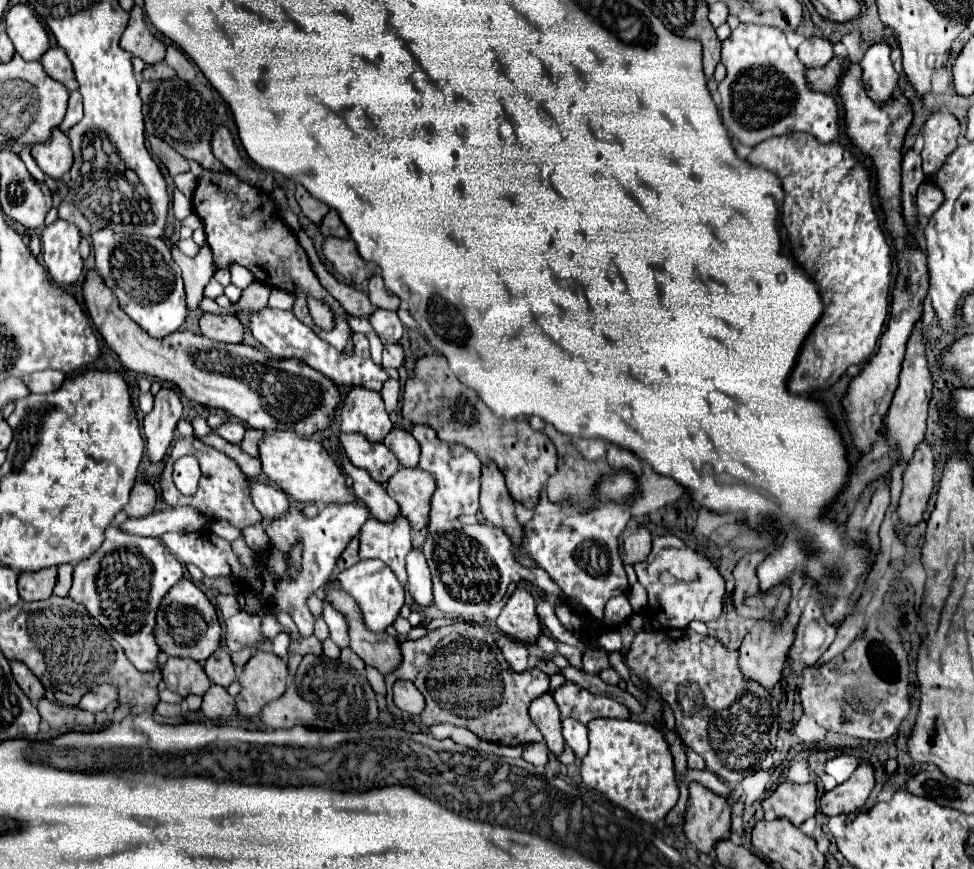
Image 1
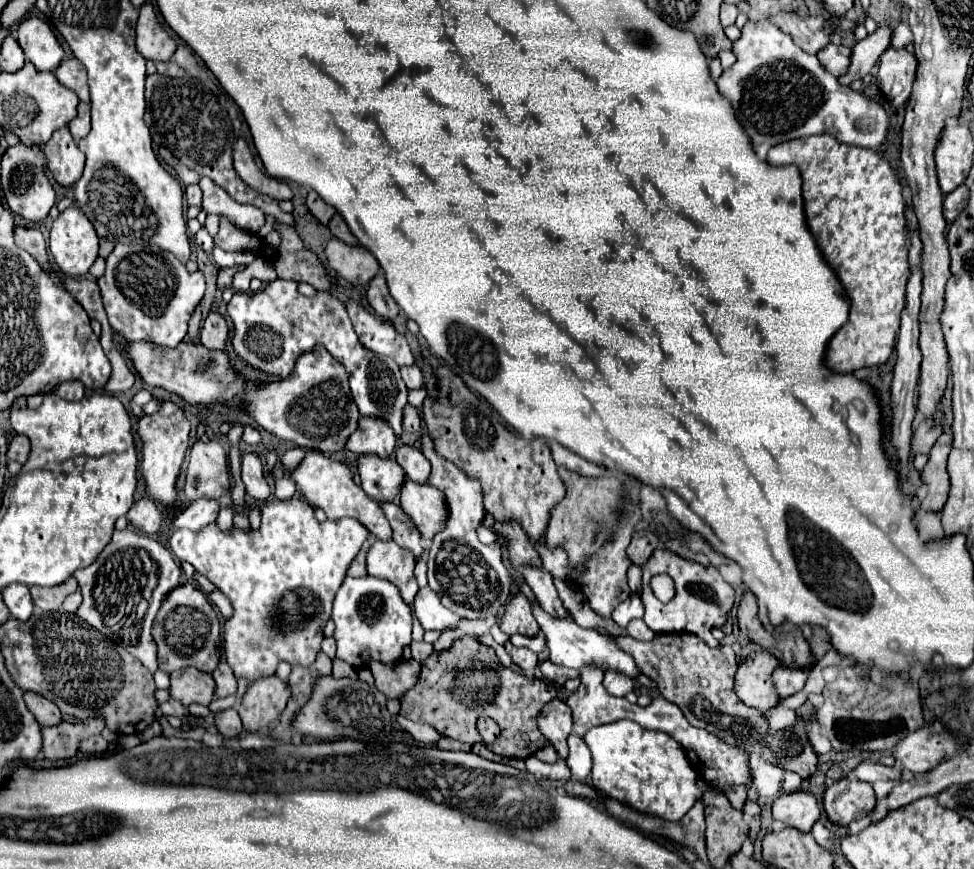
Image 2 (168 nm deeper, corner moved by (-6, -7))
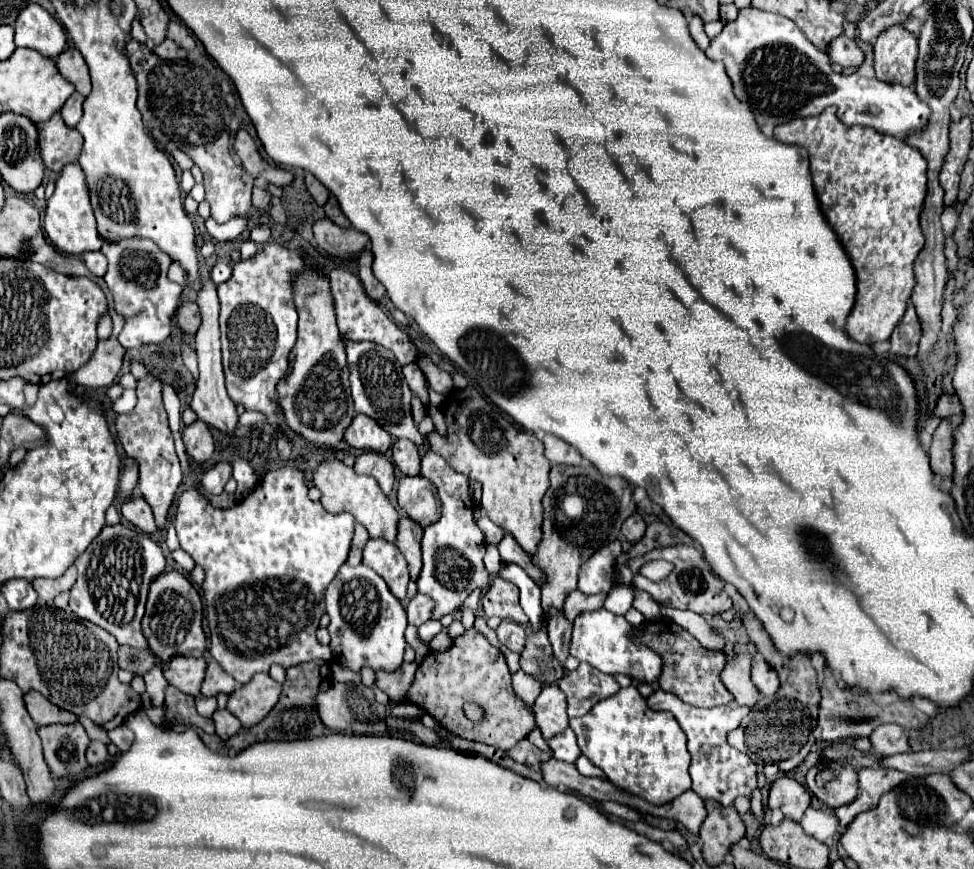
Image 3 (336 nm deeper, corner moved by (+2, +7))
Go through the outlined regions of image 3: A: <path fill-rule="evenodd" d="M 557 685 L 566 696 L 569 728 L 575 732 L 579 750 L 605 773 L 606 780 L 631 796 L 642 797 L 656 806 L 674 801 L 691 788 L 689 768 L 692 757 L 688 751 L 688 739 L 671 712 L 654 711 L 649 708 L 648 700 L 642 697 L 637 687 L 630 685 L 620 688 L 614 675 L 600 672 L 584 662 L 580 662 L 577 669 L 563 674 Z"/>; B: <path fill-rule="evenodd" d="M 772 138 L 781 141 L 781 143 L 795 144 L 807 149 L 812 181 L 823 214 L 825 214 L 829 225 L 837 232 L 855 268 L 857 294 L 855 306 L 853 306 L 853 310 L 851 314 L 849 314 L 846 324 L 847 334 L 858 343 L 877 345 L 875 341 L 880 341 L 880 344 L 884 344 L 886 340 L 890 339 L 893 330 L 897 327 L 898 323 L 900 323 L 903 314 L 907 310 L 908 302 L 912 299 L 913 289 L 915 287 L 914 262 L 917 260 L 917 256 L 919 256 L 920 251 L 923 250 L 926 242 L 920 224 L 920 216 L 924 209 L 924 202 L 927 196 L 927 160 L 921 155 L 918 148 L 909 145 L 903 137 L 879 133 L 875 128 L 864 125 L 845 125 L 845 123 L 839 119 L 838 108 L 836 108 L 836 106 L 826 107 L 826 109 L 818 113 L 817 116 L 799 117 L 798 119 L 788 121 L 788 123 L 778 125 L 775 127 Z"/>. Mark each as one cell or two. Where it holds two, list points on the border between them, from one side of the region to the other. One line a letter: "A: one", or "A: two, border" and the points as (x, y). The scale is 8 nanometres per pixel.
A: two, border (619, 687), (613, 695), (599, 700), (586, 713), (570, 718)
B: one

